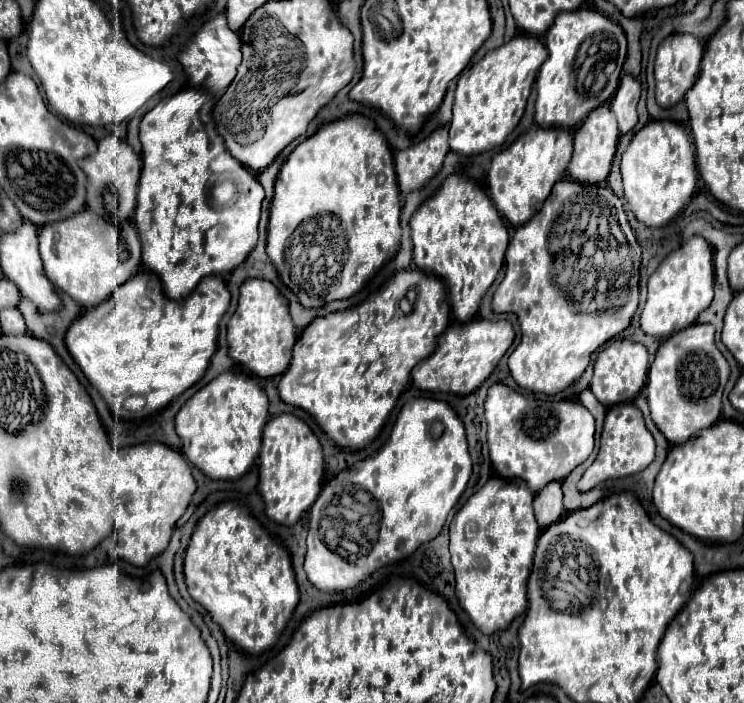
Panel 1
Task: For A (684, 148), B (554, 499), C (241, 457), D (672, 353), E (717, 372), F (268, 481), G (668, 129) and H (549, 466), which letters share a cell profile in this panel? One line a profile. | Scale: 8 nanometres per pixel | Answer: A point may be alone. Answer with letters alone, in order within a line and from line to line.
A G
B
C
D E
F
H

